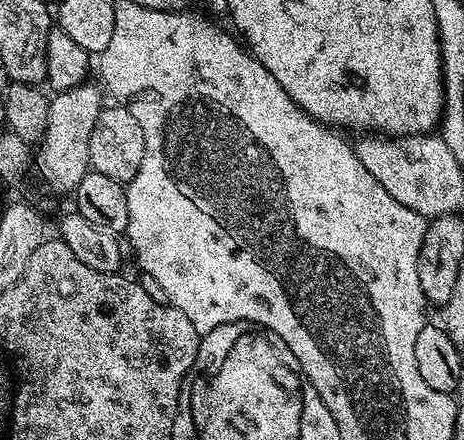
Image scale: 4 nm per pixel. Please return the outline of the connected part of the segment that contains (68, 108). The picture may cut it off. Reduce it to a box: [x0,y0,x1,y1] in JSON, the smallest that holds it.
[33,84,105,193]

